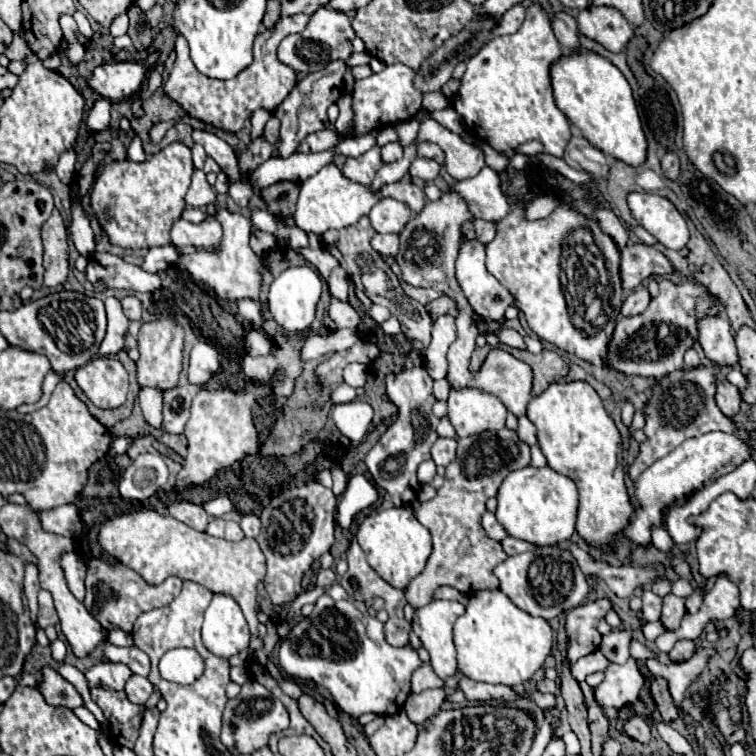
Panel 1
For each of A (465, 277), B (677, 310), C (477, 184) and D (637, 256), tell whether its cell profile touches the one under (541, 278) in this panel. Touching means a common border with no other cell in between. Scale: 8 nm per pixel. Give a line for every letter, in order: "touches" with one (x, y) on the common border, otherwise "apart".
A: touches (491, 273)
B: touches (608, 341)
C: touches (507, 215)
D: touches (618, 272)

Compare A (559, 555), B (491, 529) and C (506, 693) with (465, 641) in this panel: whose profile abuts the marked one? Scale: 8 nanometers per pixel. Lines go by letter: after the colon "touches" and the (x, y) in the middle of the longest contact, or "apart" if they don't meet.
A: touches (522, 607)
B: apart
C: touches (487, 681)

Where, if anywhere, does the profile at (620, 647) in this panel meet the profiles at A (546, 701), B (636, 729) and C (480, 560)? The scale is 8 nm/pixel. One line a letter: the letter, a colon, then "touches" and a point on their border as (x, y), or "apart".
A: apart
B: apart
C: apart

